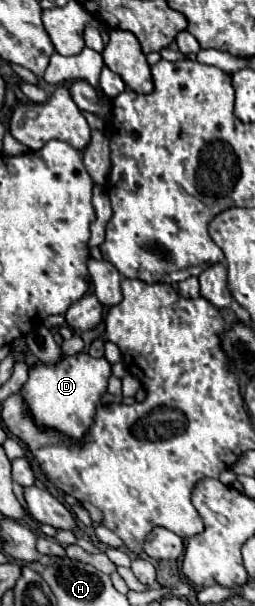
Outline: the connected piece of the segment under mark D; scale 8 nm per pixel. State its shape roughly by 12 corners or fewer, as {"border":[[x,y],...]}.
{"border":[[89,353],[31,367],[21,395],[37,425],[79,441],[111,363]]}

